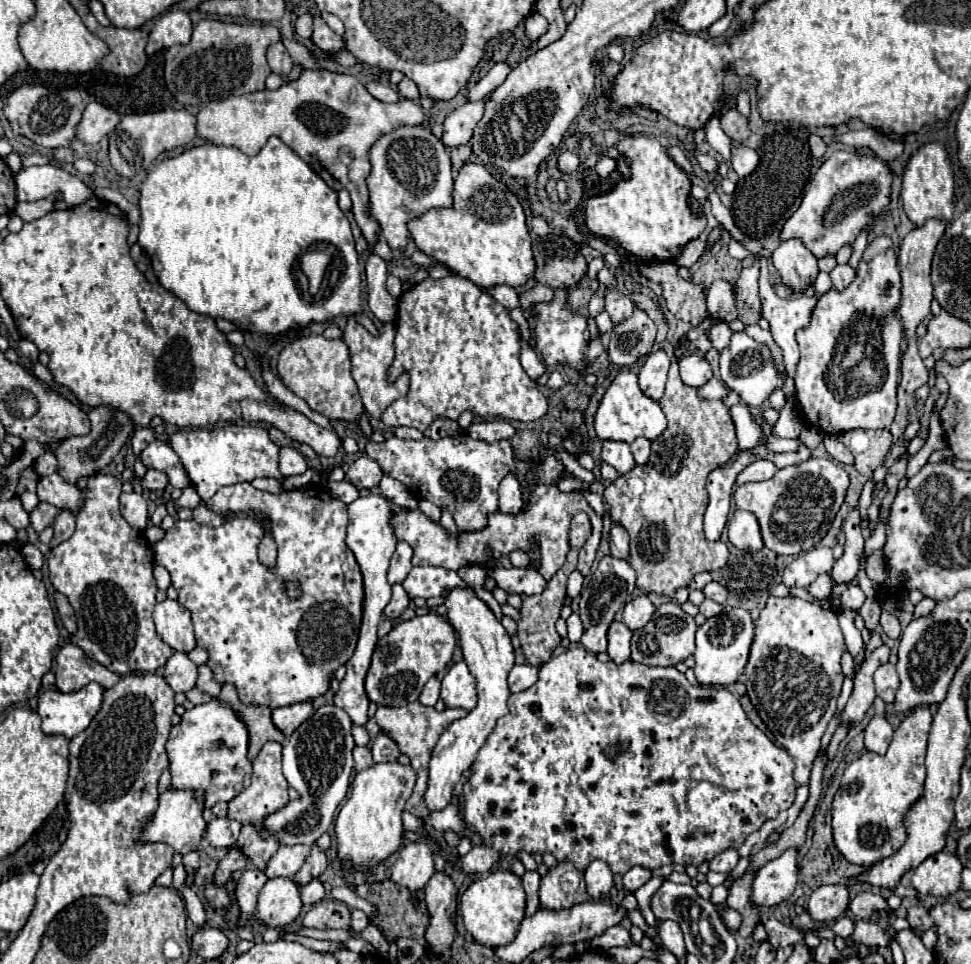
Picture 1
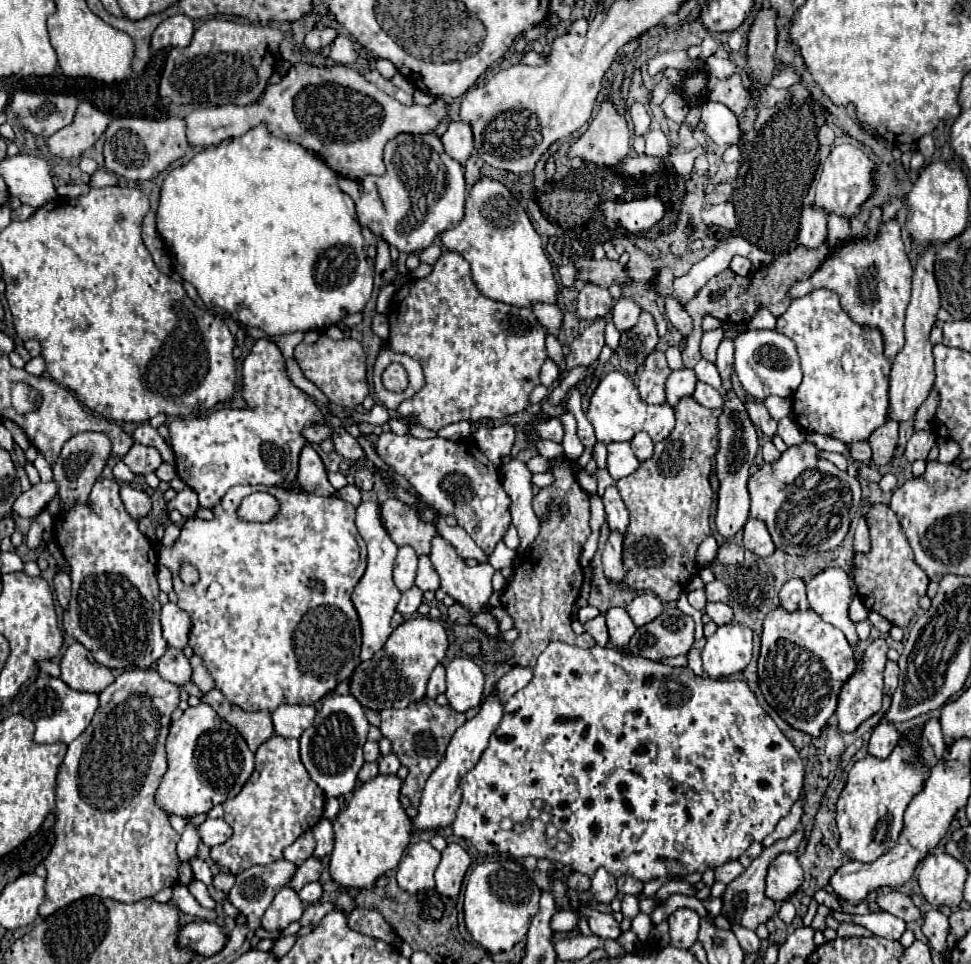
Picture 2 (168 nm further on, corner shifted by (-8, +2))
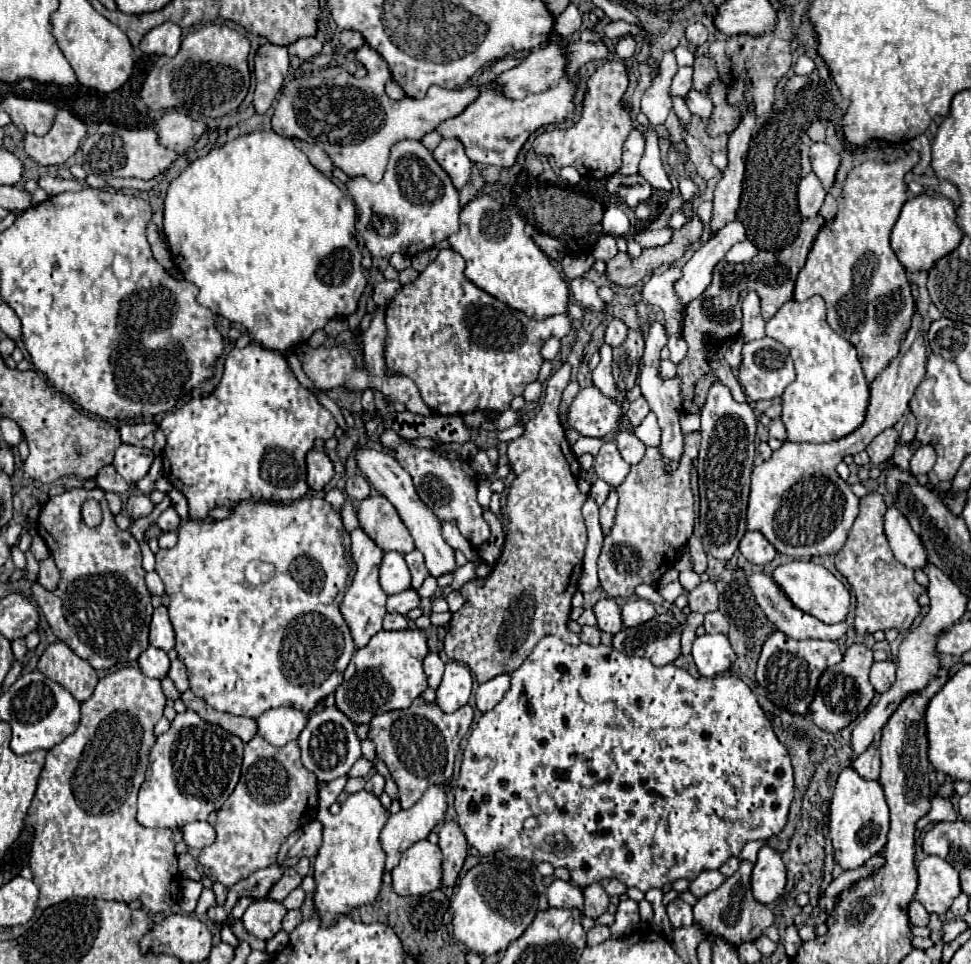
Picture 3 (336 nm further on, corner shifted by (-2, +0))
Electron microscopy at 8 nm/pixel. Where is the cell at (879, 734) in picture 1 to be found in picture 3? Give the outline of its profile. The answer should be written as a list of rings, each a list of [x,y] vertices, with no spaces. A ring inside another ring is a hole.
[[[869,747],[863,755],[859,755],[853,761],[853,769],[867,781],[879,779],[879,767],[881,767],[881,759],[879,759],[877,747]]]

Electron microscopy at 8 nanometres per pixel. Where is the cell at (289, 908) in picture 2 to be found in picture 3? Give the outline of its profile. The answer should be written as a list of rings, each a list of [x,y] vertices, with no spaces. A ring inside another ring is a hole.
[[[259,899],[243,913],[243,925],[249,935],[269,941],[275,933],[281,931],[281,919],[285,913],[287,909],[279,901]]]

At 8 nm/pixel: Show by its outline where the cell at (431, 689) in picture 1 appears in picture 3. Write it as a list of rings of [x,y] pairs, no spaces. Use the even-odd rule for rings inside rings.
[[[427,653],[427,657],[423,659],[423,669],[427,675],[427,683],[431,689],[437,689],[443,677],[443,667],[445,663],[441,661],[441,657],[437,653]]]

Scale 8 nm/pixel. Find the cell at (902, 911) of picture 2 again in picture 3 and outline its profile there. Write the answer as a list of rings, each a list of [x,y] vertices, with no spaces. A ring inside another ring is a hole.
[[[919,901],[911,903],[909,917],[911,917],[911,925],[917,925],[917,927],[925,927],[929,923],[929,913],[925,911],[925,907]]]

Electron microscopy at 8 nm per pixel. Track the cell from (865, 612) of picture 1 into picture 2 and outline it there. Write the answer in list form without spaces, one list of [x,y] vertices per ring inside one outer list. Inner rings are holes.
[[[875,639],[869,649],[865,651],[861,669],[849,677],[845,683],[845,689],[841,689],[841,697],[837,703],[837,719],[839,719],[839,731],[855,731],[865,719],[875,715],[881,709],[881,697],[883,697],[883,667],[887,663],[887,641]]]

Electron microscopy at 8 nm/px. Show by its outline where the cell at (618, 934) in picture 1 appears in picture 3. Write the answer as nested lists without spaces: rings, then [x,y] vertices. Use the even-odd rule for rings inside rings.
[[[555,879],[547,887],[547,897],[549,897],[551,907],[579,907],[579,909],[583,909],[583,893],[573,883]]]

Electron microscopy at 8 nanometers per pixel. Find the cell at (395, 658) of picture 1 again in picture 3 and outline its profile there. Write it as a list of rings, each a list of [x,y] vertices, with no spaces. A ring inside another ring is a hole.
[[[419,629],[379,631],[351,657],[343,675],[343,683],[335,691],[337,709],[355,725],[369,723],[375,715],[393,709],[407,709],[411,701],[427,689],[427,679],[423,673],[423,657],[427,651],[425,633]]]

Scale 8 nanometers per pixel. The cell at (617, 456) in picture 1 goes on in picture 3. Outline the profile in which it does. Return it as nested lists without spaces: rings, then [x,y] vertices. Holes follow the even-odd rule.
[[[615,441],[603,443],[599,453],[595,455],[593,469],[595,469],[597,477],[603,479],[605,483],[609,483],[611,487],[619,487],[629,473],[629,465],[623,463],[623,459],[615,447]]]

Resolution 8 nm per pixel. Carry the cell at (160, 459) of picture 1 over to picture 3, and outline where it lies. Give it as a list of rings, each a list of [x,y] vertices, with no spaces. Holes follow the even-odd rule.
[[[121,445],[115,453],[115,469],[117,473],[131,485],[135,485],[139,479],[143,479],[153,463],[153,451],[137,445]]]

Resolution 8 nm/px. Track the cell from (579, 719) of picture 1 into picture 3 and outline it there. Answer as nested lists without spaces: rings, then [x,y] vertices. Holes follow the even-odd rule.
[[[545,635],[533,649],[533,653],[523,661],[521,667],[517,667],[513,673],[511,673],[511,687],[509,691],[503,695],[503,699],[487,713],[481,715],[481,719],[477,721],[477,727],[471,731],[469,739],[467,739],[467,747],[463,751],[463,761],[461,761],[461,773],[459,773],[459,779],[457,779],[457,791],[455,791],[455,811],[457,811],[457,821],[459,825],[463,827],[463,833],[467,837],[467,841],[481,853],[481,855],[491,855],[491,853],[497,853],[497,851],[503,851],[511,857],[519,857],[519,859],[525,859],[529,863],[541,863],[541,861],[549,861],[553,867],[567,867],[569,873],[571,873],[571,883],[577,885],[579,889],[585,889],[587,885],[599,881],[599,879],[619,879],[623,881],[627,887],[637,887],[641,889],[643,893],[653,889],[653,887],[663,887],[667,883],[673,883],[677,879],[689,879],[693,881],[701,871],[707,871],[707,869],[719,869],[729,857],[737,857],[743,849],[743,845],[747,841],[753,841],[753,839],[769,839],[769,837],[775,837],[787,823],[787,813],[789,813],[789,805],[793,801],[793,767],[791,767],[791,761],[789,761],[789,753],[787,749],[779,743],[779,739],[775,737],[773,733],[773,727],[769,723],[769,719],[765,717],[765,713],[761,711],[753,691],[747,687],[747,683],[743,683],[739,677],[733,677],[733,675],[715,675],[715,677],[699,677],[699,679],[693,679],[685,669],[679,669],[675,667],[673,663],[669,665],[663,665],[663,667],[655,667],[649,659],[645,657],[627,657],[619,651],[615,651],[611,645],[569,645],[565,641],[561,641],[559,637],[555,635]],[[529,817],[535,817],[537,819],[537,825],[533,829],[523,829],[523,821],[529,819]]]

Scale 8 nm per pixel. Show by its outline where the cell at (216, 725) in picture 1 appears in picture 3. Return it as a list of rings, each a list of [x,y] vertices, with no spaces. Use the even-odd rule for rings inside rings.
[[[185,711],[171,721],[167,733],[157,737],[149,761],[147,779],[137,799],[137,823],[179,829],[191,821],[205,821],[233,793],[243,761],[243,741],[223,727],[203,721],[195,711]]]

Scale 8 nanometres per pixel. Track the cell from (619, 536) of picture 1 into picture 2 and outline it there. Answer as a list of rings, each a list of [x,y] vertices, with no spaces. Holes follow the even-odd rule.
[[[607,487],[605,495],[603,495],[603,505],[605,505],[609,529],[617,531],[617,533],[621,533],[625,537],[627,527],[629,527],[629,511],[627,511],[625,503],[621,501],[621,497],[619,497],[615,487]]]

